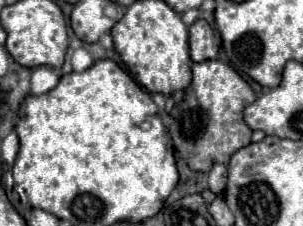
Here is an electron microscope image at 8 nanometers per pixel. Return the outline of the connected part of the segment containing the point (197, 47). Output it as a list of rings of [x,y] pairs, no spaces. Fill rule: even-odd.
[[[197,20],[189,26],[189,48],[191,48],[191,60],[203,62],[217,58],[219,46],[213,34],[213,28],[207,24],[207,20]]]

